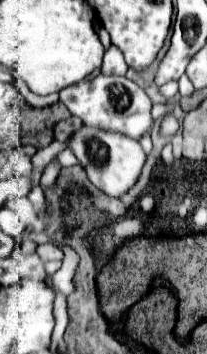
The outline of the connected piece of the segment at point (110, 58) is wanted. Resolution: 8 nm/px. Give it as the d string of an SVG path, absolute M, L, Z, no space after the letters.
M110 47L106 53L104 53L104 63L102 63L102 69L100 73L102 75L124 75L128 71L128 65L122 57L122 51L118 47Z

